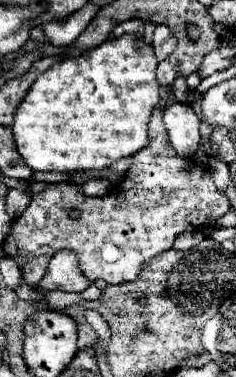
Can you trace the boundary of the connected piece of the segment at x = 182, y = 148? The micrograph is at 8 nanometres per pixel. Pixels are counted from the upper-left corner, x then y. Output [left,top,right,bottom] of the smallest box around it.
[164,103,200,159]

